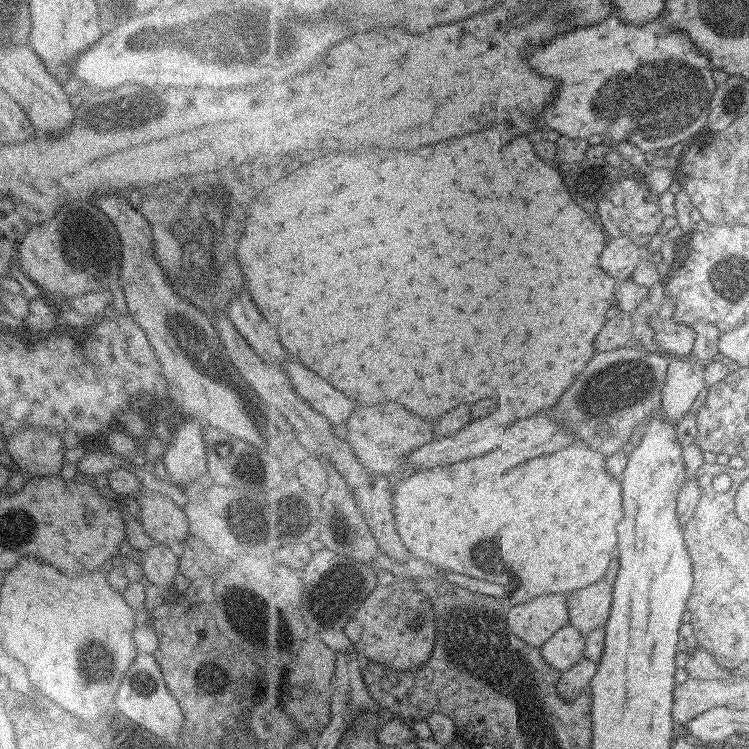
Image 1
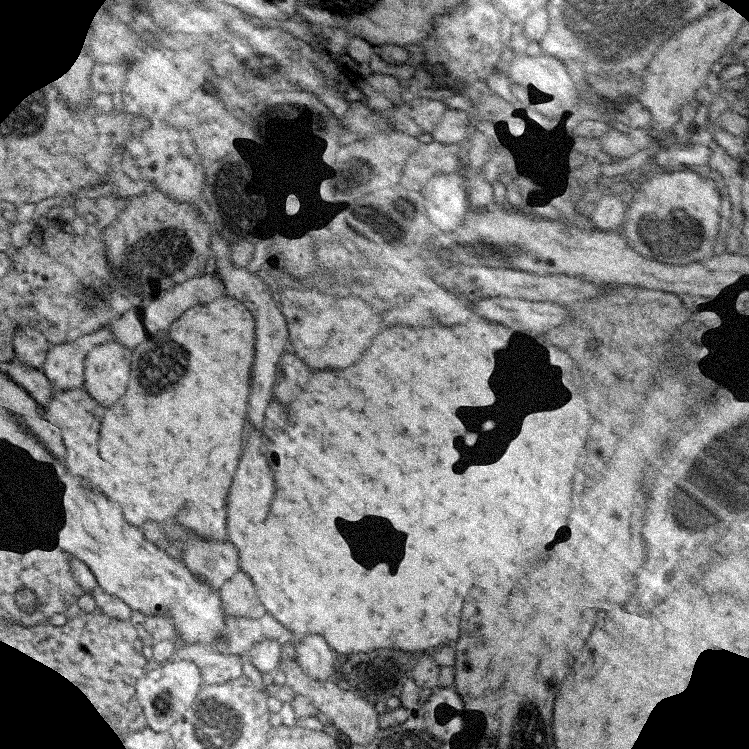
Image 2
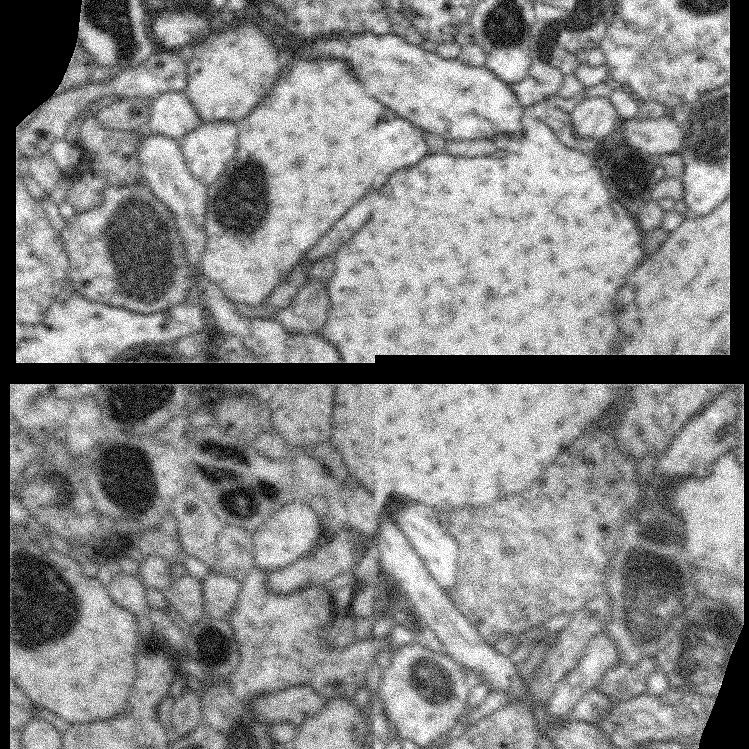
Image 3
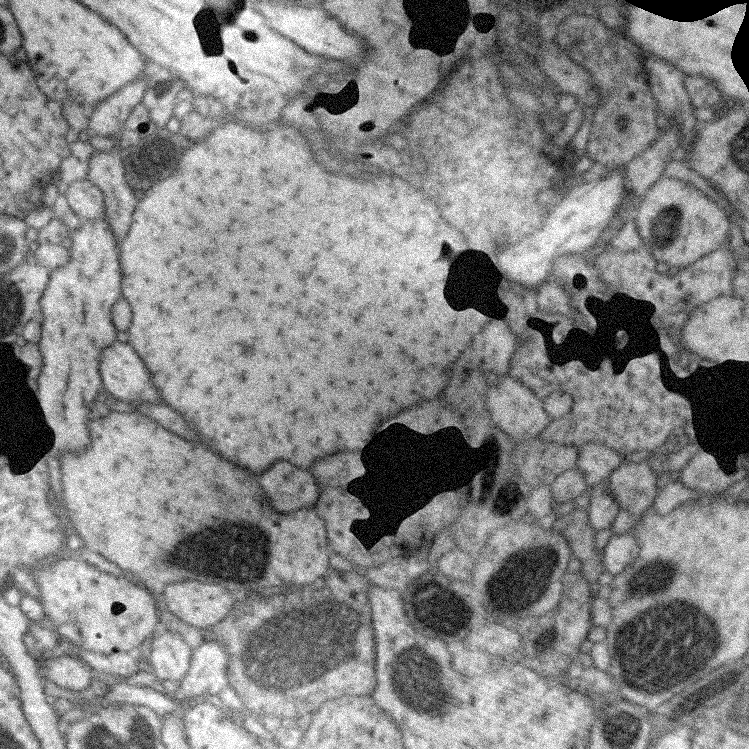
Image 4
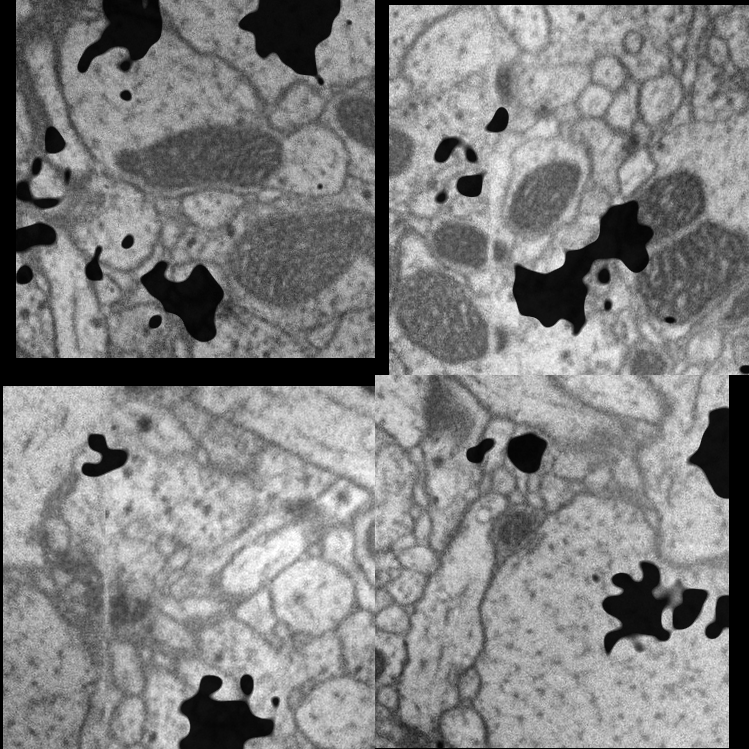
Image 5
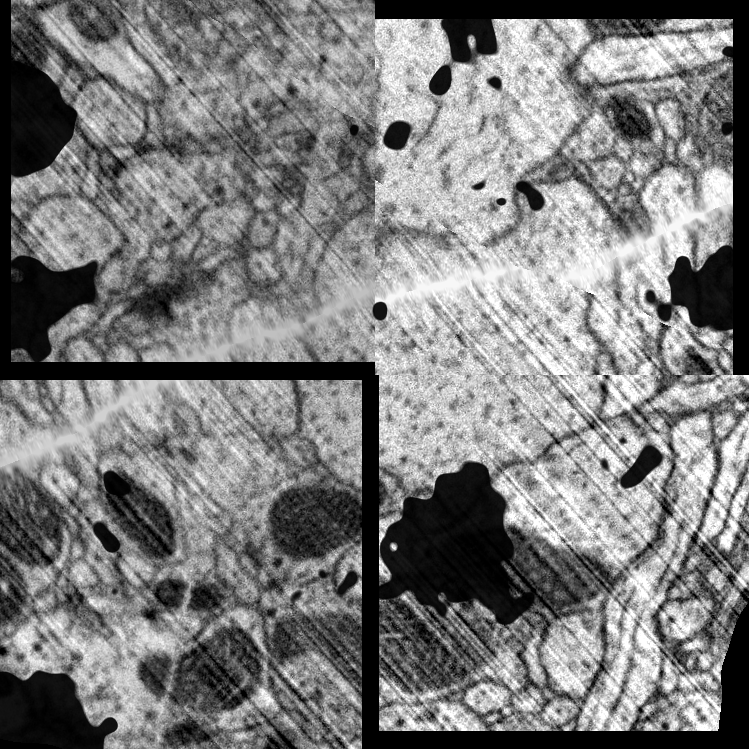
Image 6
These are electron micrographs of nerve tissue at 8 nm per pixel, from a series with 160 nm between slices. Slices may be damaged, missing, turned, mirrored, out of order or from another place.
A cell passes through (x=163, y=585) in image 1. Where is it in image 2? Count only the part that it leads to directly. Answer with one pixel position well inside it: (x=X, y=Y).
(x=382, y=90)

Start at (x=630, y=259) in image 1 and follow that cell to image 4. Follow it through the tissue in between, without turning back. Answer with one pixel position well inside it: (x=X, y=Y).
(x=85, y=201)

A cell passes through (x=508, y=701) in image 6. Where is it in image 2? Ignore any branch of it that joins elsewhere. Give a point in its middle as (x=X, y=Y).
(x=63, y=367)

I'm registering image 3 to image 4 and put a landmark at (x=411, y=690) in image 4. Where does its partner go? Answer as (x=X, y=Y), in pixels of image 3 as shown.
(x=69, y=331)

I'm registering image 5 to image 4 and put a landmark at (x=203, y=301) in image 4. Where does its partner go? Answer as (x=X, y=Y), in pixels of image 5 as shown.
(x=557, y=674)

